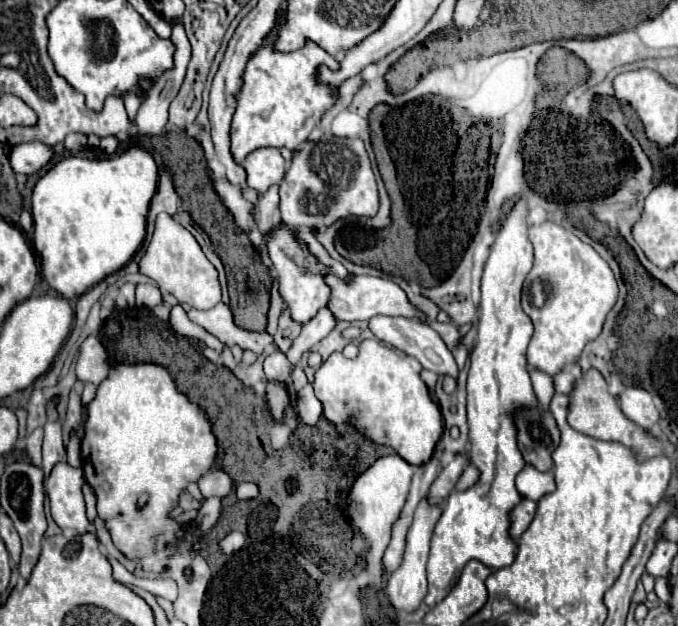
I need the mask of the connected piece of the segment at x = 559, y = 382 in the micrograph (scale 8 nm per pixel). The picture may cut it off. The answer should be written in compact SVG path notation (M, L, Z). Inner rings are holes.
M559 371L559 375L553 375L553 383L555 383L555 391L569 395L569 391L575 383L575 375L569 371Z

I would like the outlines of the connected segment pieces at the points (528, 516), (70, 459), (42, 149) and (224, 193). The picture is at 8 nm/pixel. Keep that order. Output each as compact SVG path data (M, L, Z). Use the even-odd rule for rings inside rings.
M523 499L513 511L511 511L511 537L519 539L519 535L523 535L523 531L527 531L527 527L531 525L535 517L535 501L531 499Z
M73 437L67 445L67 463L71 467L79 467L81 465L81 457L79 457L79 441L77 437Z
M31 141L31 143L21 143L11 149L9 161L15 173L25 173L31 175L45 167L53 157L53 147L47 143Z
M215 179L213 181L213 187L217 189L221 201L225 203L225 207L235 215L235 223L243 229L243 231L251 231L249 227L249 211L251 211L251 201L247 201L241 191L237 187L233 187L231 183L227 181L221 181L221 179Z

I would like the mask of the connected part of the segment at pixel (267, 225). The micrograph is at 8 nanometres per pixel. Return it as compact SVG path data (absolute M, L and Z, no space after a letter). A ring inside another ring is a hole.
M271 185L259 199L259 231L269 233L279 221L279 185Z

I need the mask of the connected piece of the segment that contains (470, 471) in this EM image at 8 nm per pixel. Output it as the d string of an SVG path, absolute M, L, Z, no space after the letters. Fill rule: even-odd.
M469 463L469 465L465 467L465 471L463 471L463 475L459 477L459 483L455 485L455 489L457 489L457 491L465 491L467 487L471 487L471 485L477 481L477 477L479 477L479 471Z

